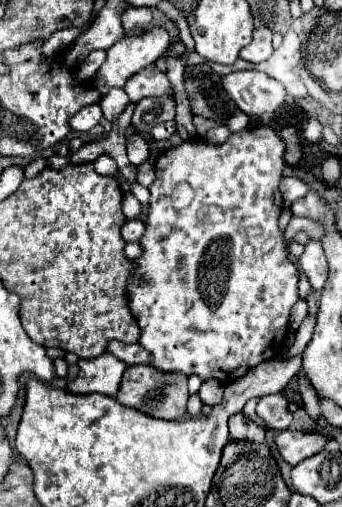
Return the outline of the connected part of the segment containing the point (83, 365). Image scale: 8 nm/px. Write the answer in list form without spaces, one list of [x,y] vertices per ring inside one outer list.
[[[106,352],[92,360],[80,360],[80,374],[68,382],[68,392],[72,394],[104,394],[104,396],[116,396],[120,388],[122,374],[126,370],[126,364],[120,362],[114,354]]]

